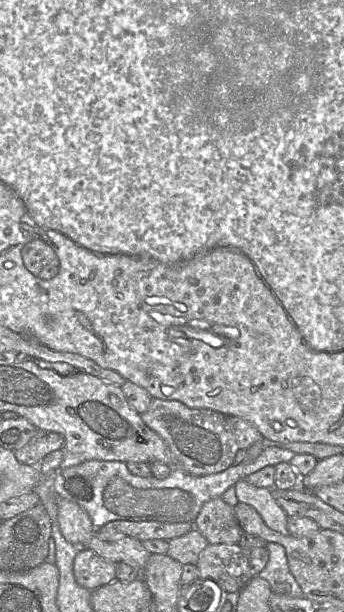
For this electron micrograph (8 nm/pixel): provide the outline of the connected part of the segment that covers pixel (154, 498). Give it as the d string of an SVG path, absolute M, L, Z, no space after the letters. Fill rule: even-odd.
M268 444L264 448L264 450L261 452L261 454L252 461L243 461L242 463L239 463L239 464L233 464L221 472L212 473L212 474L203 475L203 476L194 476L192 474L187 473L186 471L184 471L183 469L181 469L179 467L174 467L171 474L165 479L157 479L154 476L141 477L141 476L132 474L129 471L129 469L127 468L127 463L122 462L122 461L89 460L89 461L82 462L75 466L71 466L71 467L64 468L64 469L59 469L52 476L47 476L47 477L53 477L53 488L54 488L54 491L56 492L56 494L58 495L58 497L68 499L72 502L77 503L79 506L81 506L88 513L95 529L97 529L97 530L100 529L105 524L107 524L108 522L115 521L115 520L159 521L159 522L164 522L164 523L193 522L195 520L195 518L197 517L198 513L200 512L204 503L206 503L207 501L209 501L211 499L221 497L222 494L229 487L234 486L237 481L245 478L247 475L254 473L268 465L275 466L276 464L278 464L280 462L289 462L295 454L296 453L284 448L282 445Z

